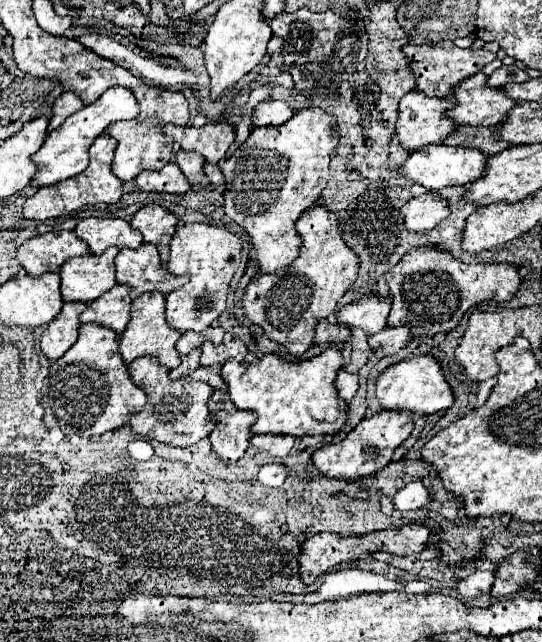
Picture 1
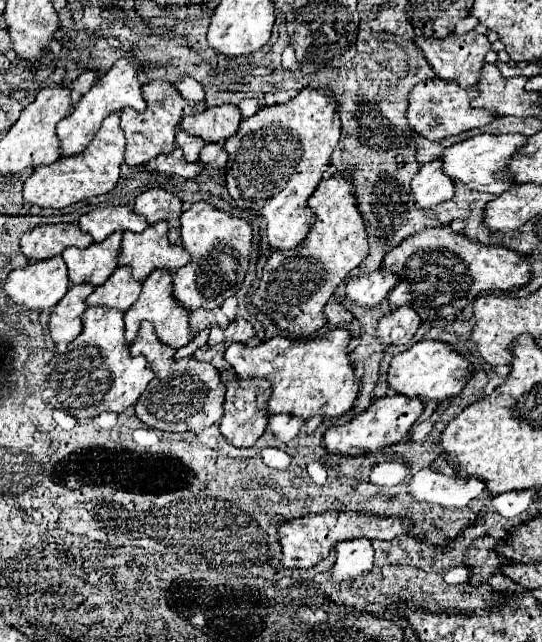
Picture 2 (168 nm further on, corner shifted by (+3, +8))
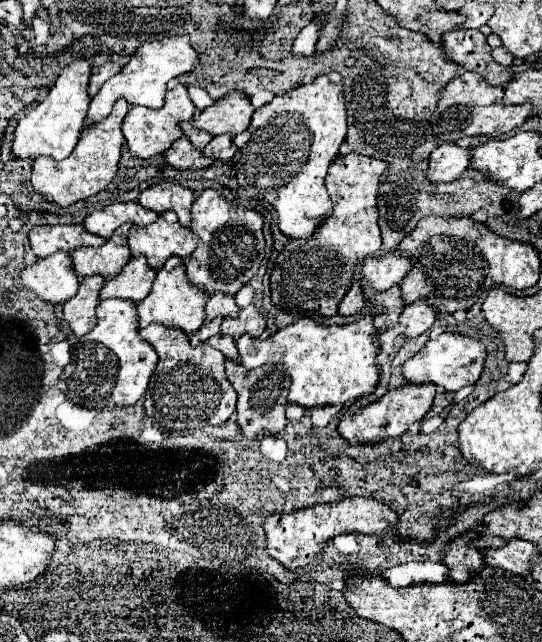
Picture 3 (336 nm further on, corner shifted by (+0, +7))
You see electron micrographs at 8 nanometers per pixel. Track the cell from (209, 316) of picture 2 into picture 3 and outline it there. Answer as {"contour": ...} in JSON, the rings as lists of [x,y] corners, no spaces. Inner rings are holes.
{"contour":[[[215,292],[207,302],[207,320],[213,320],[215,316],[237,316],[239,308],[235,304],[233,296],[221,296]]]}

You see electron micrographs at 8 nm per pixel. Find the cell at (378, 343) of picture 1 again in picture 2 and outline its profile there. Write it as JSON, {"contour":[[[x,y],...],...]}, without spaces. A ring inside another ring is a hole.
{"contour":[[[398,307],[376,325],[376,339],[384,345],[408,343],[420,327],[420,317],[412,307]]]}

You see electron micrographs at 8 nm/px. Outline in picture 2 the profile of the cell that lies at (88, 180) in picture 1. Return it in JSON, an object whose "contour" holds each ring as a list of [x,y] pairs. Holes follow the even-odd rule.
{"contour":[[[112,113],[102,121],[102,127],[90,141],[90,145],[66,159],[58,159],[52,165],[40,165],[24,183],[24,201],[38,207],[68,207],[92,195],[108,193],[116,187],[120,165],[124,163],[124,135],[120,129],[120,113]]]}

